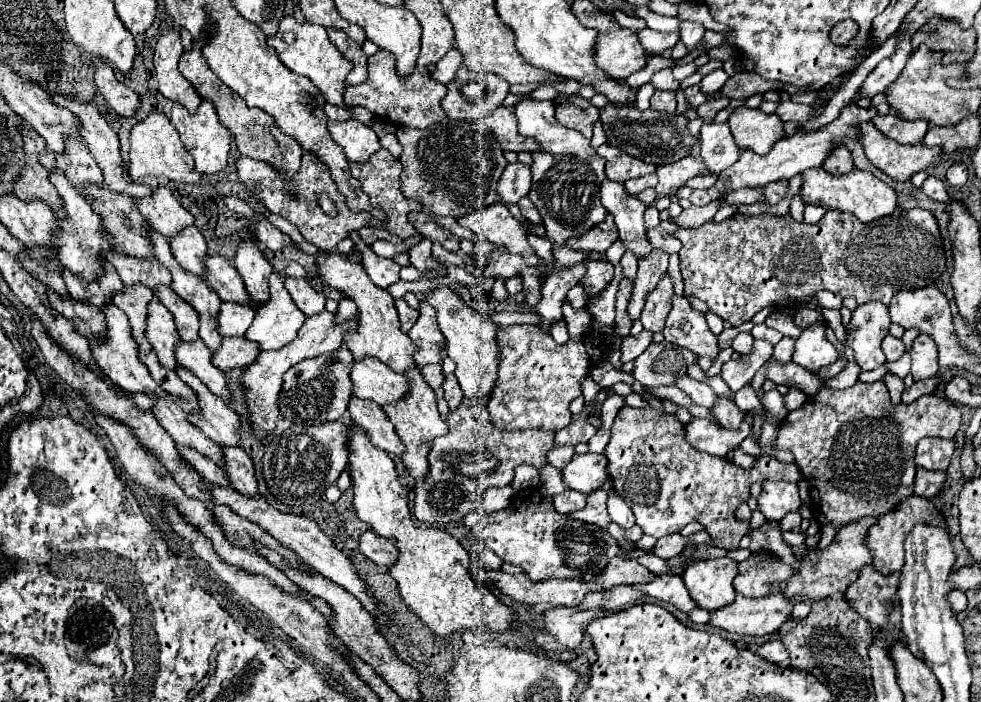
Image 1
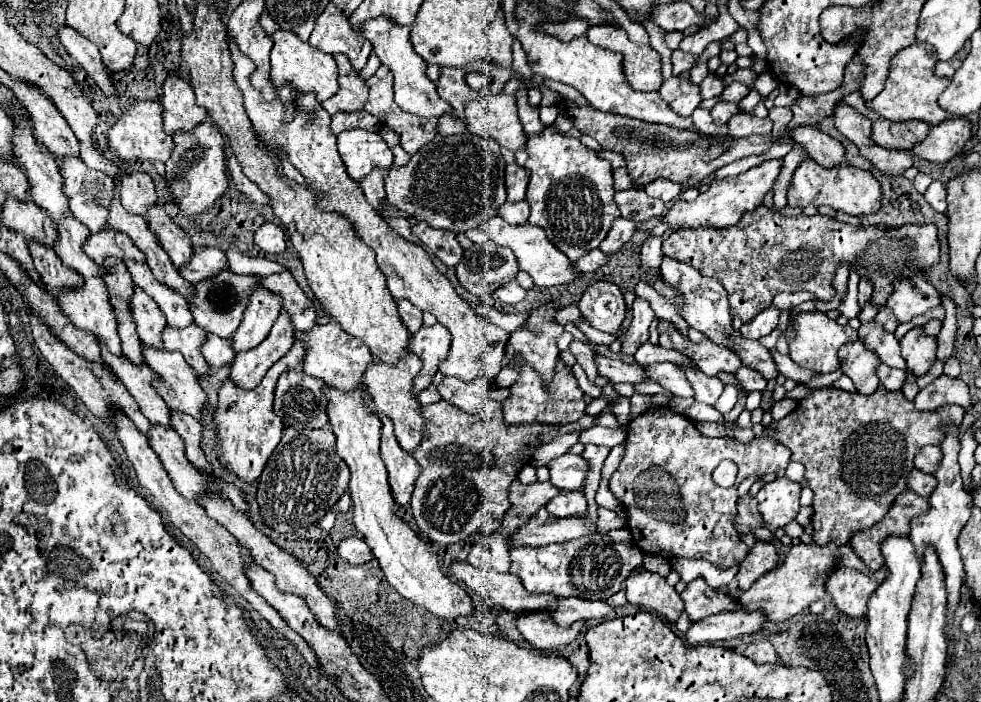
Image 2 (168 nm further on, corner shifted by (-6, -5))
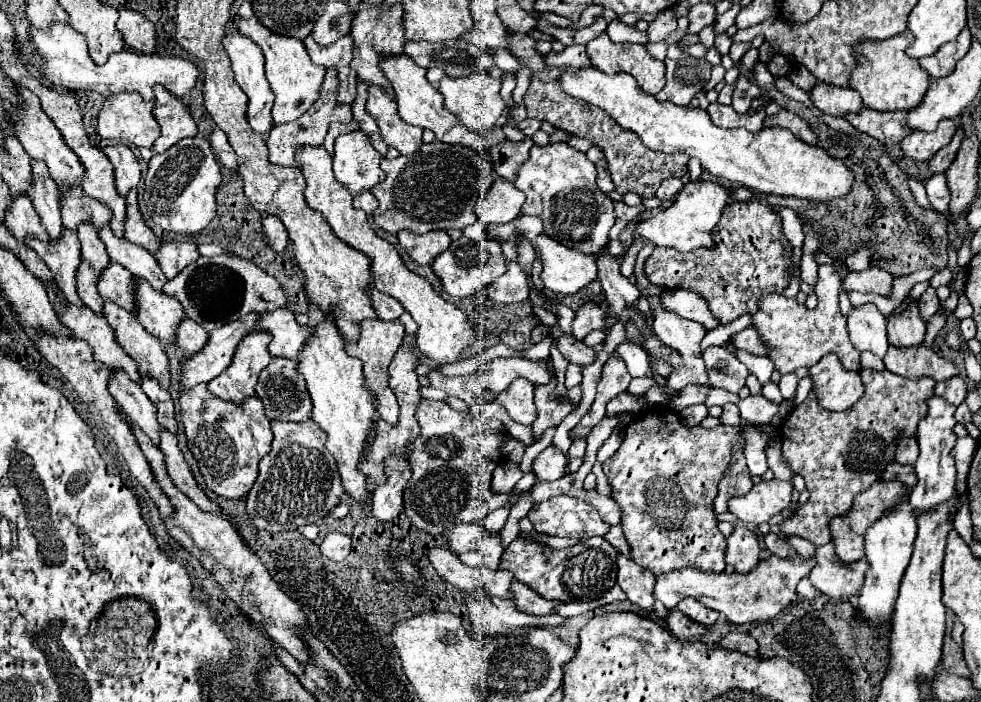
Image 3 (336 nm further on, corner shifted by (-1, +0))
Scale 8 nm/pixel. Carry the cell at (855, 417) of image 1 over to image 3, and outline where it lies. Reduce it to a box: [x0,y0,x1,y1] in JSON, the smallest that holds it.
[781,371,933,547]

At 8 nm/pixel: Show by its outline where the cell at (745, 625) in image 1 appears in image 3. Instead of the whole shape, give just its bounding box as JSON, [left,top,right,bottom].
[667,609,707,641]

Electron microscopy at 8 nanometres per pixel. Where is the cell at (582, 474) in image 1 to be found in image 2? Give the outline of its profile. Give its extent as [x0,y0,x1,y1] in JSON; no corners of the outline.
[548,454,588,490]

